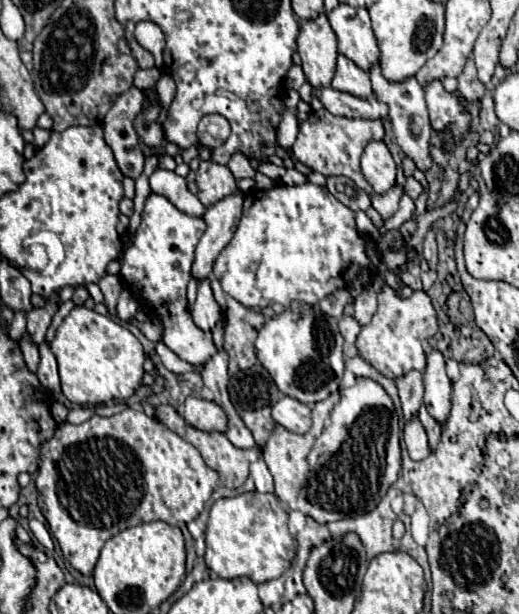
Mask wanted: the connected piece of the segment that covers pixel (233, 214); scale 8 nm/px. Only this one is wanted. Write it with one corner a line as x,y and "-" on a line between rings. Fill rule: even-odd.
237,191
237,195
229,195
229,199
221,199
221,203
215,203
205,211
203,219
207,223
207,229
197,245
193,263
193,275
199,281
211,273
217,255
229,243
229,239
233,239
233,233
237,231
237,223
241,219
241,203
243,193

